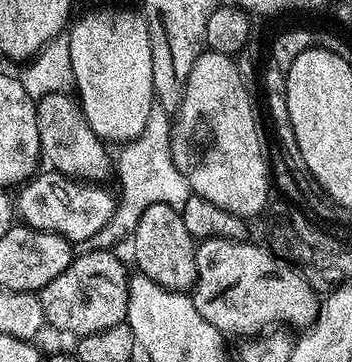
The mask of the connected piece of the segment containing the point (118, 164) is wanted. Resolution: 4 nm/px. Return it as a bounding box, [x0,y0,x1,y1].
[77,131,191,253]

